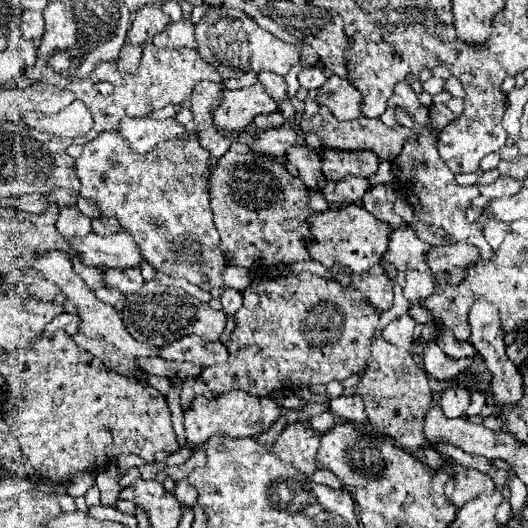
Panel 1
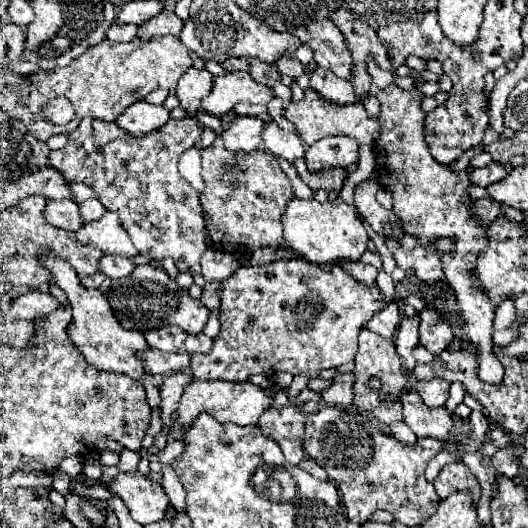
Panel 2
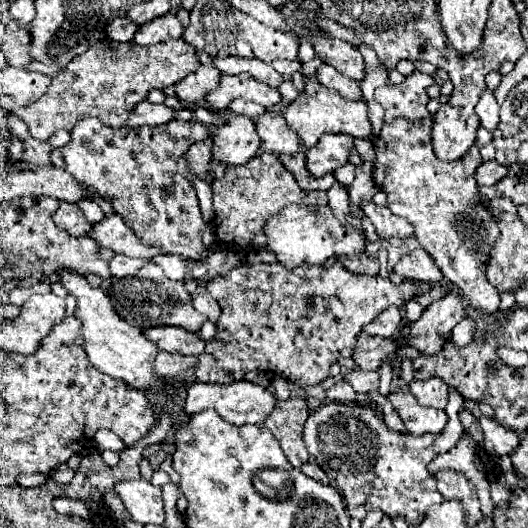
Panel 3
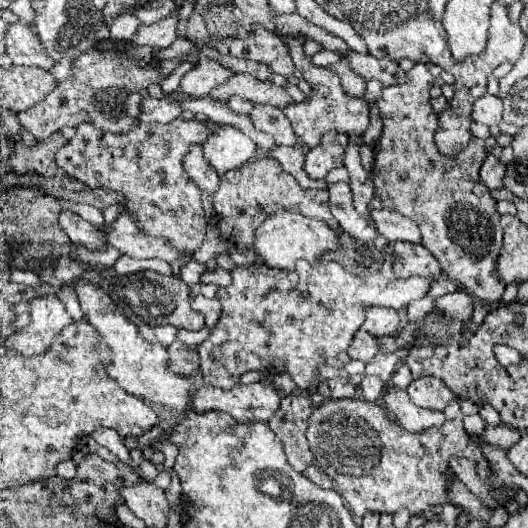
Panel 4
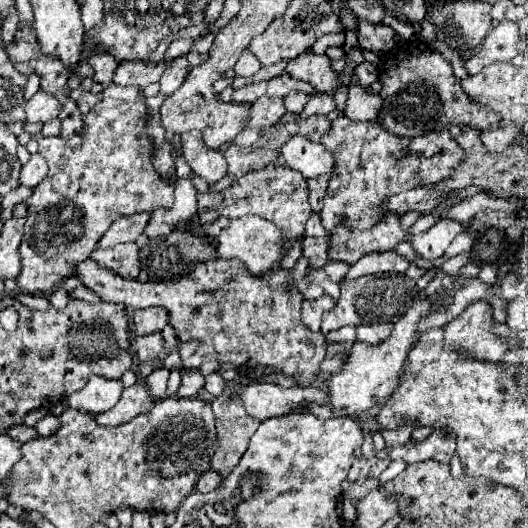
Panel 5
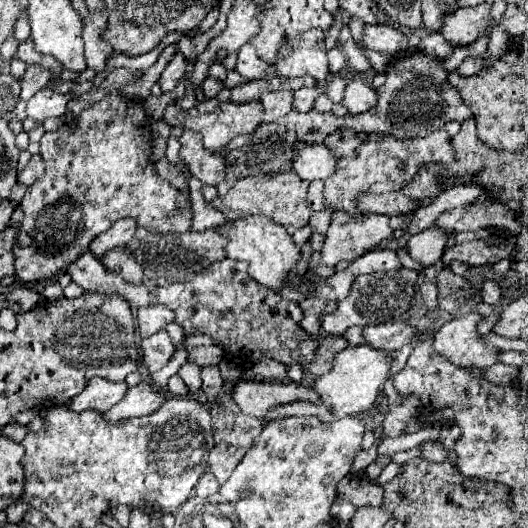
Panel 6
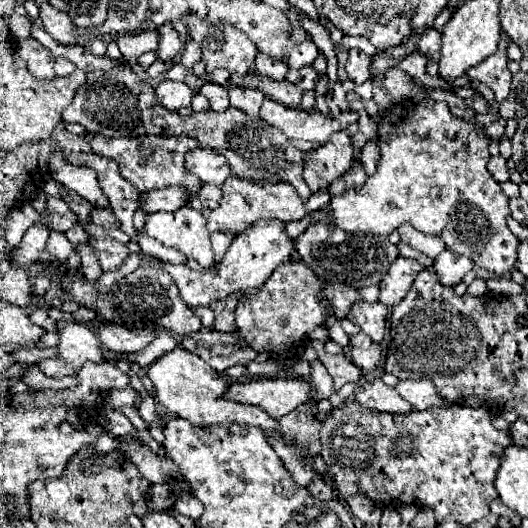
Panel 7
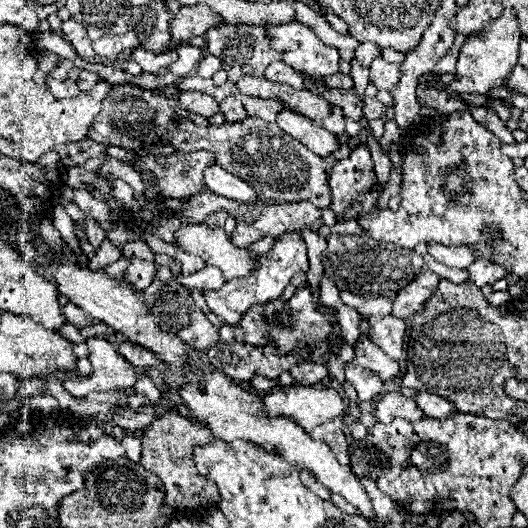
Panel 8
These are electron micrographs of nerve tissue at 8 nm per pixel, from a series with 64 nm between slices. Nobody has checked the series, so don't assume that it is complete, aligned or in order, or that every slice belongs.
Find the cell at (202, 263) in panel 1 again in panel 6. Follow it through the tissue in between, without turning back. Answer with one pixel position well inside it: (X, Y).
(371, 164)

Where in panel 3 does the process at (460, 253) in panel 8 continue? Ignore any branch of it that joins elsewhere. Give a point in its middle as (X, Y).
(388, 226)

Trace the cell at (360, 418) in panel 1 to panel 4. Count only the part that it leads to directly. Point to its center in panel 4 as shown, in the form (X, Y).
(340, 389)

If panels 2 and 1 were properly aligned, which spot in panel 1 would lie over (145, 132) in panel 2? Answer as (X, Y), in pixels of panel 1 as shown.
(161, 144)

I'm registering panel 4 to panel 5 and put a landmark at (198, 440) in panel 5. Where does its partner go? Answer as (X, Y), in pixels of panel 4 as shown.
(329, 440)

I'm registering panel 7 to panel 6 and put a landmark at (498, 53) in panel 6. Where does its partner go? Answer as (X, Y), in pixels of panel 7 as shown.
(29, 53)

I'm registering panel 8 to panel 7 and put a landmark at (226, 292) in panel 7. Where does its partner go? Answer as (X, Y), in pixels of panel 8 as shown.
(248, 305)

